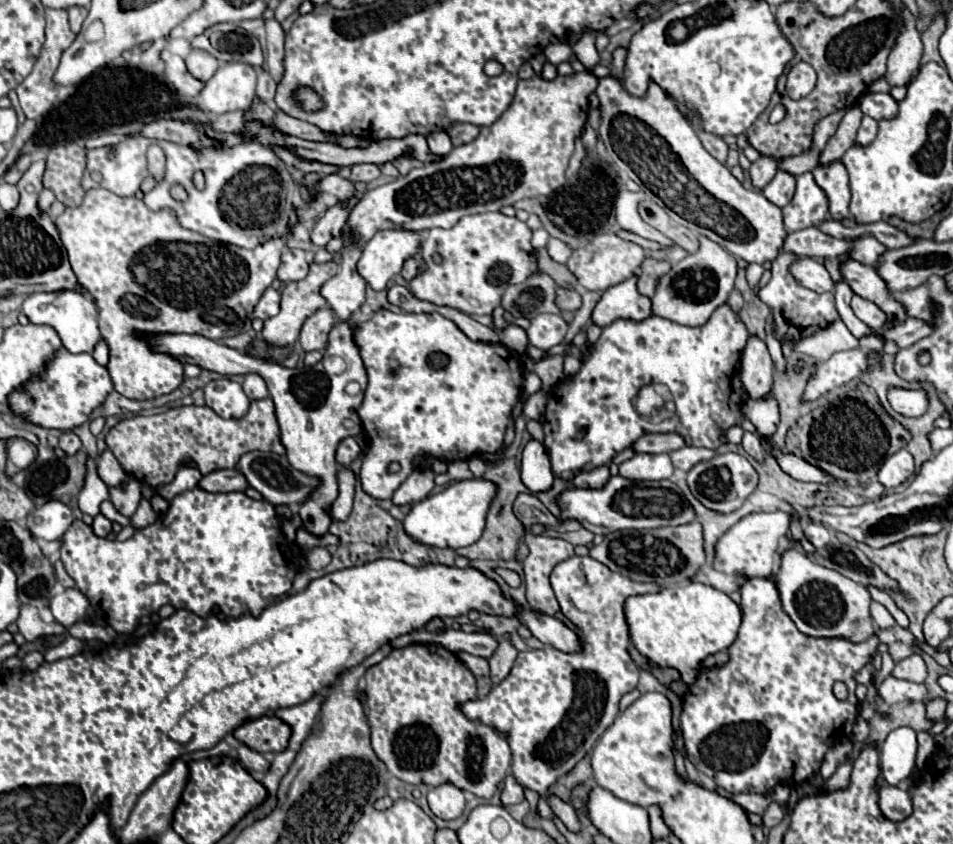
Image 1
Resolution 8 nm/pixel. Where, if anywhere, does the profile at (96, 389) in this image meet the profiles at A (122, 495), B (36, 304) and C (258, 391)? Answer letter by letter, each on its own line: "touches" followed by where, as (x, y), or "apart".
A: apart
B: touches (74, 352)
C: apart

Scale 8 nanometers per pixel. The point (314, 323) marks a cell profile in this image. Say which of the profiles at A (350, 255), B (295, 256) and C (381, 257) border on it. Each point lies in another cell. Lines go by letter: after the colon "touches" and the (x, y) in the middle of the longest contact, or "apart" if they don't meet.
A: touches (331, 312)
B: apart
C: apart

